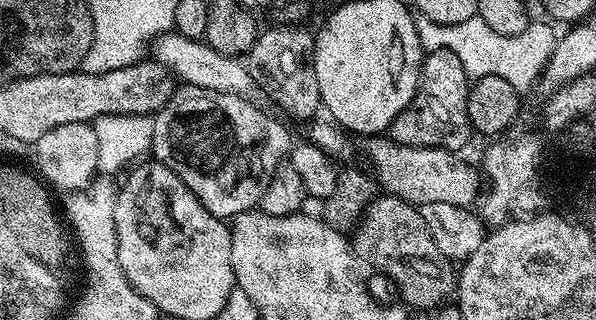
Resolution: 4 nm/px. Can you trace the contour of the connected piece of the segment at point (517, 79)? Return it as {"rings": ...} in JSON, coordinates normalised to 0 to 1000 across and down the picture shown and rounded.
{"rings":[[[698,50],[696,81],[706,147],[716,166],[742,153],[760,159],[760,172],[767,172],[767,184],[773,184],[785,244],[841,234],[841,247],[849,247],[872,297],[878,297],[883,294],[883,278],[891,278],[896,266],[899,275],[901,256],[909,244],[911,216],[921,197],[931,156],[933,81],[916,63],[911,66],[893,63],[881,84],[878,103],[852,116],[834,109],[834,97],[827,97],[827,84],[820,84],[820,72],[812,66],[802,69],[804,91],[790,91],[792,84],[727,72],[727,59]]]}

